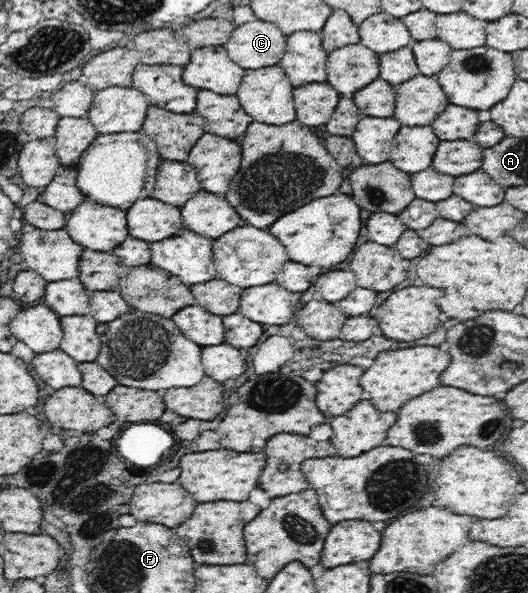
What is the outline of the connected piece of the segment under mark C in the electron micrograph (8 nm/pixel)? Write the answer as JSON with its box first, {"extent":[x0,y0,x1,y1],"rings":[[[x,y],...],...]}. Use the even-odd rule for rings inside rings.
{"extent":[223,19,287,70],"rings":[[[256,19],[236,27],[223,48],[238,66],[256,70],[278,65],[286,45],[287,36],[276,24]]]}

